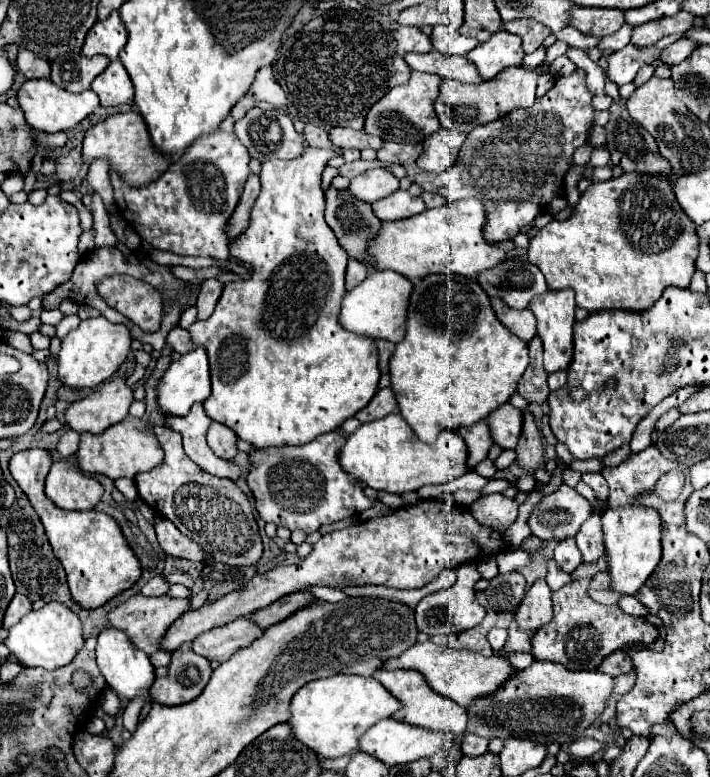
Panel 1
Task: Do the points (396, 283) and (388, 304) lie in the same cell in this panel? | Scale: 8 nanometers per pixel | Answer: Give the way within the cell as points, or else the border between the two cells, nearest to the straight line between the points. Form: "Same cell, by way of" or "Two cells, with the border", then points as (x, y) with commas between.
Same cell, by way of (389, 292)

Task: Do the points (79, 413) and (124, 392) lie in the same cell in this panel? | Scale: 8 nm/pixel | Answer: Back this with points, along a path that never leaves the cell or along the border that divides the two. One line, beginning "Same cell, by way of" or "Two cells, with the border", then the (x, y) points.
Same cell, by way of (101, 401)

